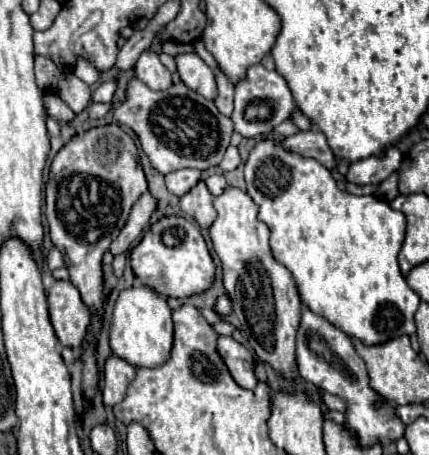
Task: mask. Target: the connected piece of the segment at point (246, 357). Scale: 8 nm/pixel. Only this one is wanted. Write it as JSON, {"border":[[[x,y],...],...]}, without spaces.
{"border":[[[219,337],[217,341],[219,355],[223,357],[225,365],[229,367],[233,379],[243,389],[255,389],[259,379],[255,375],[255,355],[241,343],[237,343],[233,337]]]}

